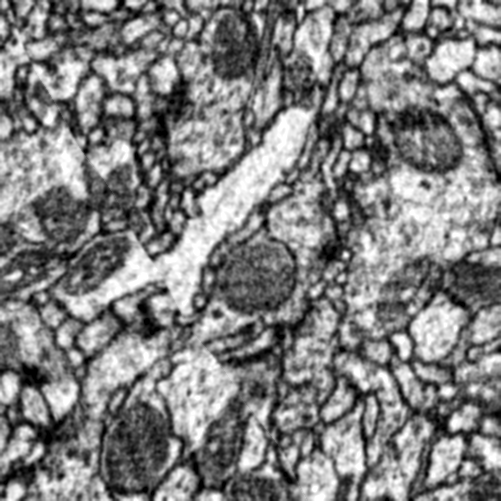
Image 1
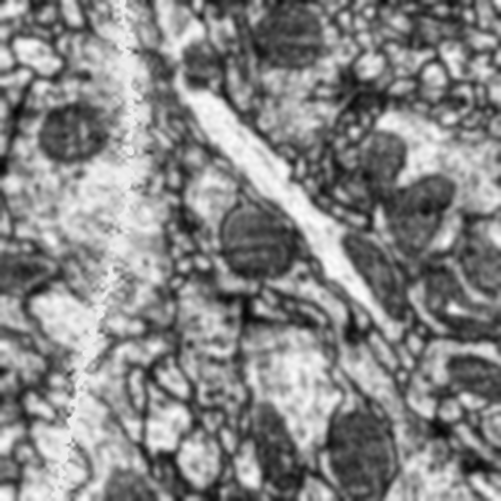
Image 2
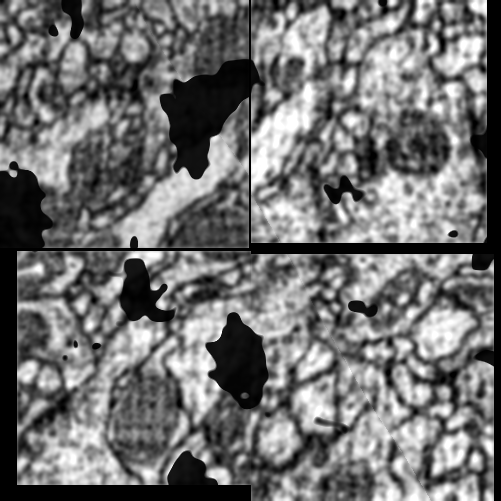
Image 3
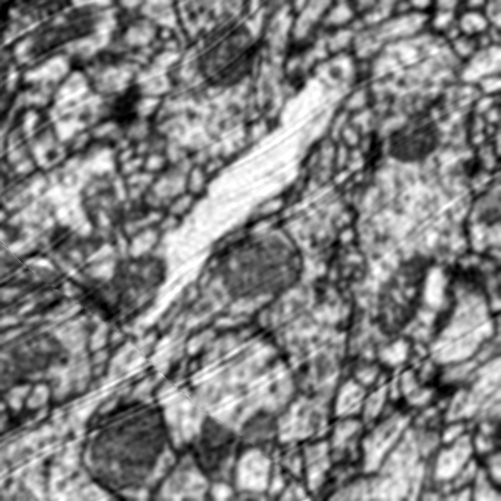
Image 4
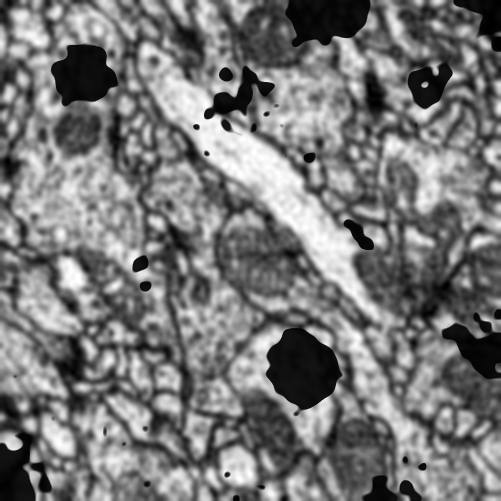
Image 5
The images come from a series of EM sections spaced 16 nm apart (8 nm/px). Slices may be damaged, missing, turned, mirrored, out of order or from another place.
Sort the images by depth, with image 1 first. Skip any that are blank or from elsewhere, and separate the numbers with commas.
1, 2, 3, 4, 5

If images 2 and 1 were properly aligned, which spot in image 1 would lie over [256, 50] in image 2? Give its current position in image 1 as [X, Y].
[258, 57]

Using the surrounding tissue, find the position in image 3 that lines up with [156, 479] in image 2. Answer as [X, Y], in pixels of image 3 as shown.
[321, 466]

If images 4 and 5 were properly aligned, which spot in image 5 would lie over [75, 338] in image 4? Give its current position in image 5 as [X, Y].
[432, 357]

